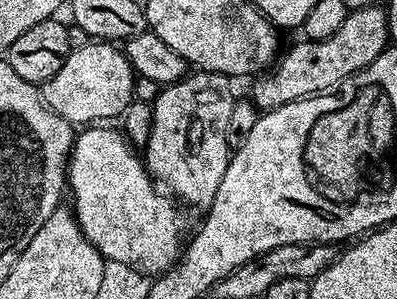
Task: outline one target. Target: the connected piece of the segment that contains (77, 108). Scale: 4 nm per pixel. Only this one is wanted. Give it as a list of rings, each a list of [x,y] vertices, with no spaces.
[[[91,41],[83,48],[71,50],[70,56],[60,65],[60,73],[41,84],[42,100],[51,111],[55,111],[67,124],[98,125],[103,121],[114,121],[126,111],[134,99],[136,72],[125,50],[118,51],[113,42]]]

